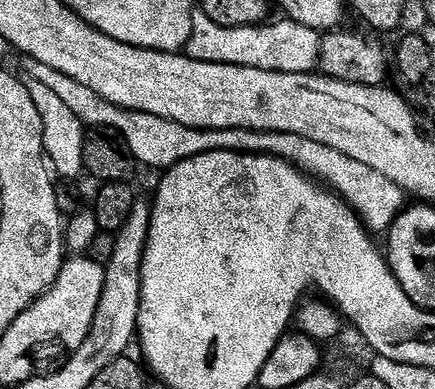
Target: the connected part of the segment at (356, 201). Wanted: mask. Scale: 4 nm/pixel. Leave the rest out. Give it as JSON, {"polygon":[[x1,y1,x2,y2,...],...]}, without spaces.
{"polygon":[[25,59,23,63,25,72,23,75,34,82,42,82,42,86,54,90,54,94,58,94,58,98,62,98,62,102,66,102,66,106,74,110,74,114,84,125,96,130,115,130,119,133,131,159,137,165,145,164,148,168,167,170,186,158,194,158,198,154,207,152,253,152,259,156,276,156,288,164,293,164,305,176,319,182,329,192,339,196,360,217,365,228,372,234,387,233,388,228,405,207,406,193,398,186,394,186,394,182,382,178,378,170,370,170,370,166,362,166,362,162,354,162,354,158,346,158,346,154,338,154,318,142,310,142,310,138,298,138,298,134,281,132,247,132,237,128,221,132,183,128,174,122,150,114,126,112,98,98,94,90,86,90,86,86,78,86,74,78,66,78,66,74,58,74,58,70,50,70,50,66,42,66,42,62]]}

